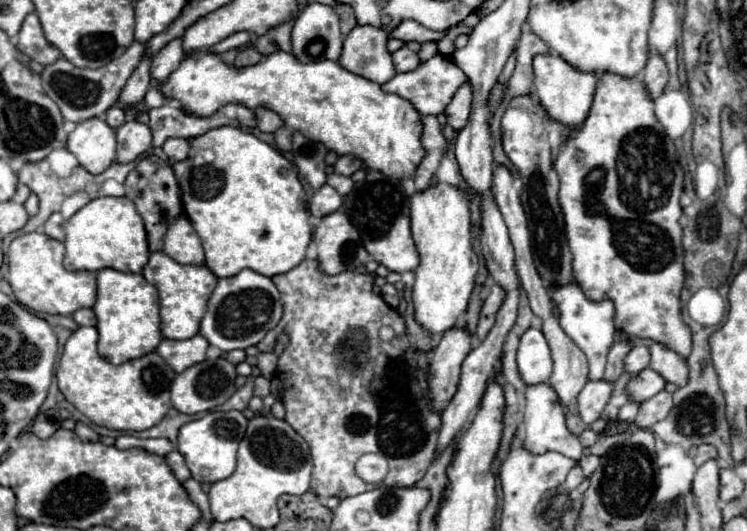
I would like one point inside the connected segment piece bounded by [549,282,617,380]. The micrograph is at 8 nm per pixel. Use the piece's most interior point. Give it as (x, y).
(589, 324)

